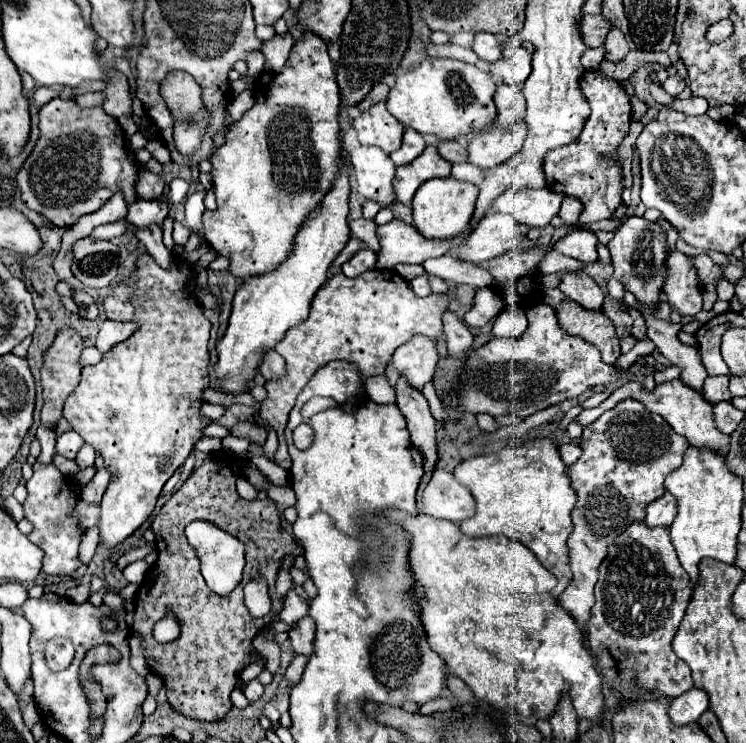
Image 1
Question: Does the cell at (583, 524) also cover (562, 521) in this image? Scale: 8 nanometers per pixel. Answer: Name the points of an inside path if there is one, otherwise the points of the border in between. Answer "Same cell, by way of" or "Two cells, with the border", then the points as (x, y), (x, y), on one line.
Two cells, with the border (558, 600), (573, 578), (569, 565), (569, 546), (567, 541), (573, 530), (572, 510), (576, 503), (576, 491), (571, 485), (568, 474), (569, 466)

